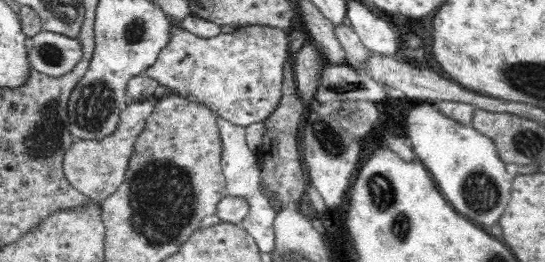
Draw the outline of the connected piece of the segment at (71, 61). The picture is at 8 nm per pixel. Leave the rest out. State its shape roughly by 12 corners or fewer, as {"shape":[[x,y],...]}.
{"shape":[[42,29],[30,67],[65,76],[81,61],[78,38]]}

